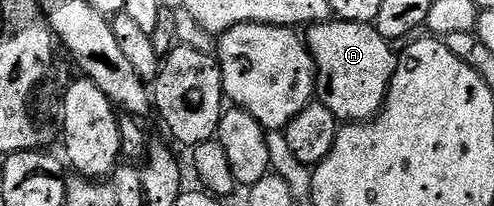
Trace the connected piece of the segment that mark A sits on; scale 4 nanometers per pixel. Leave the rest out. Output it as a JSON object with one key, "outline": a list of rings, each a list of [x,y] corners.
{"outline":[[[332,20],[330,22],[317,22],[314,26],[306,27],[305,41],[311,49],[311,55],[315,61],[315,88],[318,101],[333,112],[340,123],[370,122],[380,110],[383,109],[383,101],[391,87],[391,78],[395,74],[397,54],[392,43],[377,32],[374,25],[369,22],[344,22]]]}

